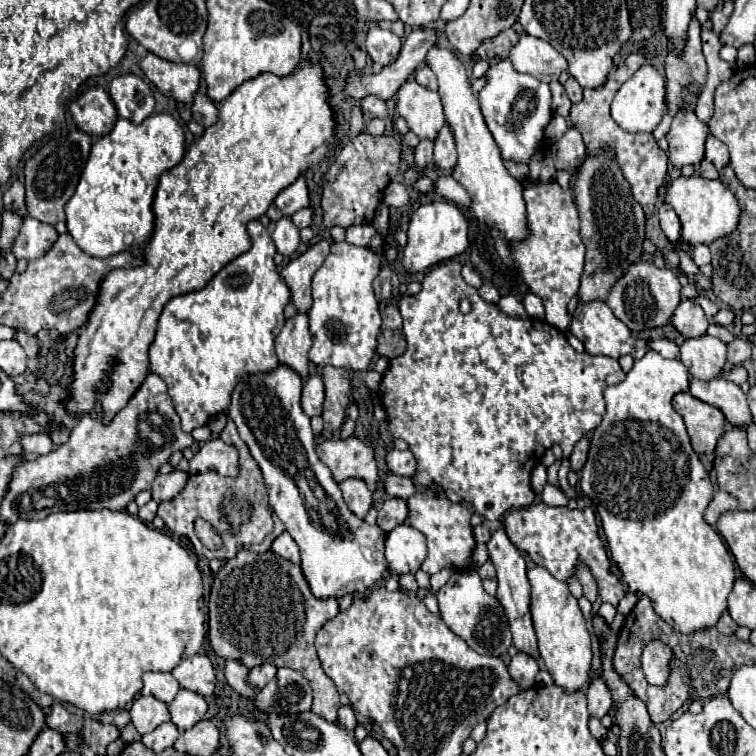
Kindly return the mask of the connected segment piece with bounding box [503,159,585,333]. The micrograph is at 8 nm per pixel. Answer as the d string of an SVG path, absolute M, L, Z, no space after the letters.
M503 159L507 171L513 179L523 185L523 199L527 205L527 231L529 235L523 241L509 245L513 257L513 269L523 277L529 289L543 299L545 321L563 333L571 323L567 303L579 291L579 281L583 275L585 245L579 235L579 215L573 203L571 189L561 187L557 181L535 183L529 179L529 165Z

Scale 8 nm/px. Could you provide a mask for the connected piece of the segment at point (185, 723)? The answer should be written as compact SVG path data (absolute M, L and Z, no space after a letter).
M181 689L177 693L177 697L169 703L169 713L171 713L171 721L177 725L179 733L183 733L205 717L207 703L201 695Z

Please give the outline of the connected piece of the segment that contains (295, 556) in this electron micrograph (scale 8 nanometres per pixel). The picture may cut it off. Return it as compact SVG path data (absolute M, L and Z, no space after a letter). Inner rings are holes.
M287 531L281 533L281 535L273 541L271 549L273 549L273 553L281 555L283 559L287 559L287 561L291 561L291 563L299 563L299 547L295 545L295 541L291 539L291 535L289 535Z

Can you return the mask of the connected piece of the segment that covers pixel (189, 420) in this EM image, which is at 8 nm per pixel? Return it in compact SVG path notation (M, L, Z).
M255 219L247 225L247 231L253 243L247 253L227 263L203 289L173 297L165 305L159 317L155 341L149 347L149 371L157 373L167 383L173 407L181 417L183 429L189 433L205 425L213 415L227 411L231 391L243 375L263 373L279 365L273 341L285 325L283 311L291 299L291 291L275 269L273 257L277 249L267 227L263 227L261 221Z

